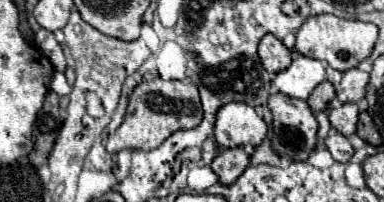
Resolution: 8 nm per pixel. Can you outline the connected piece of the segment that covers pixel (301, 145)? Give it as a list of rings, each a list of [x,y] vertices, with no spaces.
[[[272,94],[268,108],[274,118],[272,146],[280,156],[306,160],[316,146],[318,122],[306,102],[286,98],[286,94]]]

